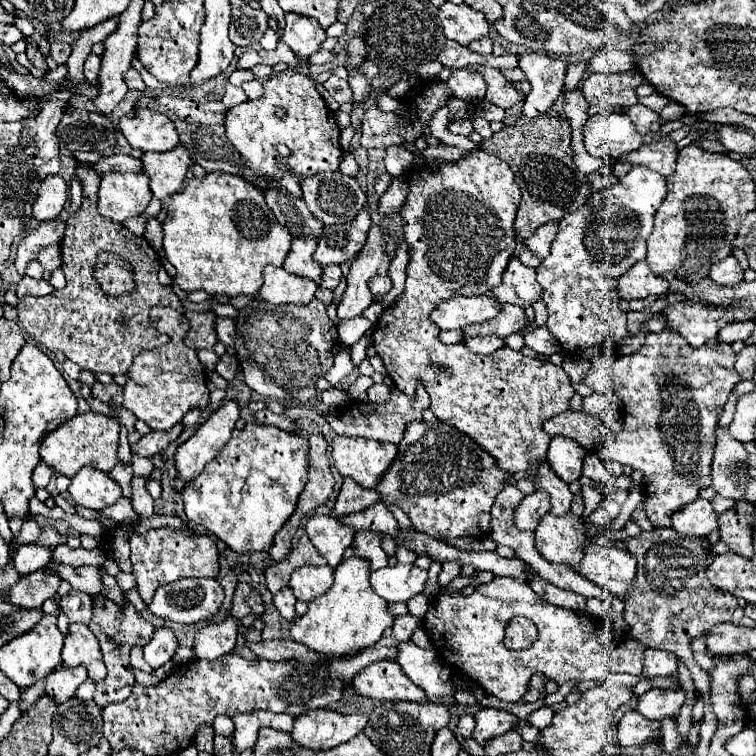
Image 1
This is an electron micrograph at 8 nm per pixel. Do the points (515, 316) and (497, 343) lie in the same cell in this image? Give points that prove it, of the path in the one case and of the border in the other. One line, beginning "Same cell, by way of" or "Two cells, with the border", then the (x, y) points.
Two cells, with the border (465, 339), (467, 337), (474, 337), (479, 335), (496, 335), (497, 337), (504, 338)

